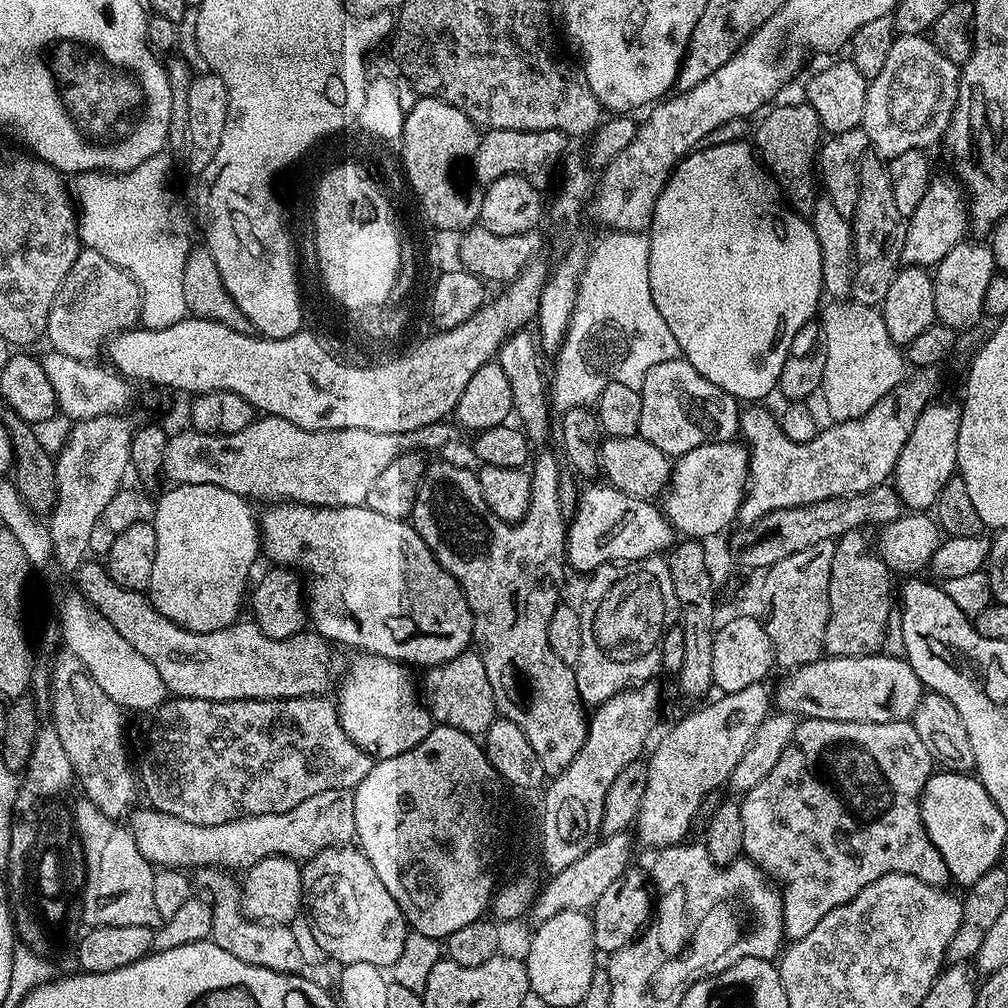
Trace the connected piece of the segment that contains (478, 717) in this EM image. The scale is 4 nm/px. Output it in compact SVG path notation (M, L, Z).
M463 652L427 672L422 690L433 721L461 729L471 736L483 735L497 718L498 711L493 686L479 653Z

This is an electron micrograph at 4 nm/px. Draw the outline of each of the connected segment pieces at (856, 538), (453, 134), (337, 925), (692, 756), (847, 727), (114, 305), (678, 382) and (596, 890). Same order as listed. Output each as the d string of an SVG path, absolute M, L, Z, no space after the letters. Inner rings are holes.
M850 530L835 541L836 553L830 570L830 618L825 649L835 656L870 656L881 651L884 631L892 616L893 573L874 551L867 531Z
M420 98L405 118L407 129L408 168L416 188L423 197L424 207L436 224L467 230L477 223L478 208L465 199L461 171L470 167L480 145L481 133L469 116L453 104Z
M356 846L327 848L314 858L303 861L300 874L306 893L306 908L312 911L320 932L328 941L324 948L337 960L337 965L353 964L354 962L370 962L370 966L378 966L381 970L391 969L394 962L402 955L402 946L406 946L406 938L410 931L404 911L394 902L394 894L386 890L382 878L370 866L370 858Z
M765 683L751 684L746 686L746 690L741 692L730 692L717 695L717 700L713 704L708 704L705 708L700 708L697 712L692 712L681 724L676 724L664 736L664 741L657 746L647 757L648 777L644 783L644 793L640 803L640 812L634 821L635 839L641 840L644 844L649 844L652 850L669 848L672 844L681 843L688 832L688 827L692 824L692 819L696 816L696 811L700 808L704 796L708 796L719 784L725 785L728 775L734 770L746 754L746 750L752 744L754 734L758 730L760 723L770 715L770 690L767 690Z
M801 719L796 726L796 733L792 741L782 750L780 760L754 786L749 792L743 793L740 813L742 814L742 842L744 843L744 856L751 860L757 868L773 881L784 880L785 888L782 888L782 899L784 901L784 935L789 941L795 942L802 939L830 910L837 908L839 904L845 904L854 899L860 891L870 882L882 878L886 874L901 872L910 874L930 886L943 889L944 883L949 883L948 867L938 854L938 850L930 842L930 838L924 829L924 823L920 817L920 798L924 794L924 787L928 777L933 775L934 761L931 754L926 750L922 738L918 738L918 730L908 720L876 722L876 721L826 721Z
M82 250L66 274L66 282L58 290L50 310L46 340L51 347L70 358L95 361L100 347L139 325L144 310L140 285L125 268L119 268L110 258L91 250Z
M677 358L656 364L644 375L639 393L645 413L649 417L652 415L653 422L664 431L662 447L669 454L683 454L700 444L712 444L715 440L731 440L739 433L742 408L736 397L714 386L714 382L702 378L702 374L698 374L698 370L694 370L688 360Z
M627 831L619 832L613 836L605 837L601 842L593 845L591 850L586 854L582 854L582 858L578 858L578 862L570 862L570 866L566 866L566 870L558 870L551 873L547 877L548 885L539 889L538 895L534 901L534 916L538 918L537 921L543 922L554 918L556 914L562 914L562 910L578 910L583 912L590 910L598 902L598 898L602 898L602 894L606 894L606 890L617 878L624 875L626 869L629 867L628 855L632 852L633 841L628 841L629 833Z

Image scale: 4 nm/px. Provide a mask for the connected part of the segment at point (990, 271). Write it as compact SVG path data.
M961 242L952 247L950 254L935 265L932 285L934 286L934 310L936 319L945 326L957 330L972 328L985 315L984 299L993 276L997 275L996 259L991 247L984 244Z

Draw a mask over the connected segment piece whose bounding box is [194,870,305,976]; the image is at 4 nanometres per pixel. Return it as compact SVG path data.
M200 870L194 876L195 883L200 883L212 894L212 943L222 946L222 950L226 950L230 956L242 958L244 964L300 976L305 971L304 948L299 938L291 932L293 929L287 924L250 920L244 913L241 885L237 881L235 884L228 876L231 875L224 870Z

